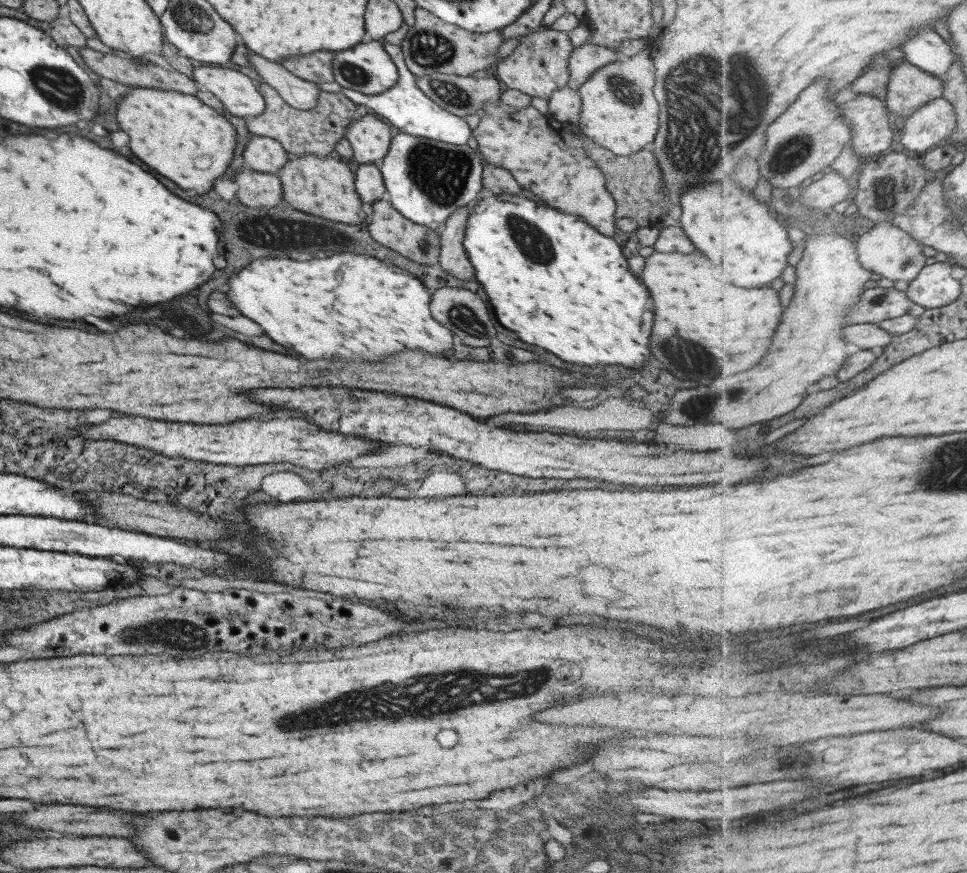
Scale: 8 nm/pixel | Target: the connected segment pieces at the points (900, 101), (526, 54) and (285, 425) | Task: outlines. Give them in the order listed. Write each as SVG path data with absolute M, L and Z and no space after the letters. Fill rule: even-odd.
M905 59L903 62L893 62L893 68L888 86L888 108L892 110L894 116L900 117L900 120L912 117L918 109L926 107L929 102L944 97L945 78L936 76L907 59L906 62Z
M546 28L542 32L534 32L522 38L512 54L498 61L496 74L502 85L508 89L549 100L556 89L567 86L569 56L574 49L568 33Z
M110 418L104 424L82 425L78 427L85 438L91 440L118 440L142 448L150 448L154 452L172 457L182 456L190 460L227 465L263 465L270 463L290 462L303 466L308 472L322 472L330 466L344 464L374 452L380 448L378 442L368 442L362 438L338 434L331 430L316 428L306 420L238 420L232 424L210 426L210 424L180 424L180 422L164 422L164 420L148 420L148 418Z

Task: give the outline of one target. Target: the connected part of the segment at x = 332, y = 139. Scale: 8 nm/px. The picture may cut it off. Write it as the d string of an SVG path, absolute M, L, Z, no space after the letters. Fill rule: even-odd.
M261 82L261 92L266 108L262 114L247 118L247 129L252 135L268 136L280 142L287 150L296 155L315 154L326 157L335 150L336 143L344 137L347 126L354 116L354 104L341 92L328 93L321 91L318 104L310 110L298 110L288 105L269 84Z

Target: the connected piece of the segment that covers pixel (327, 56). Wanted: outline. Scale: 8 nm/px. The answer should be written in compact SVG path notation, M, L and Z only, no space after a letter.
M314 52L312 56L300 56L284 60L284 68L304 80L320 85L323 82L334 82L332 70L334 52Z

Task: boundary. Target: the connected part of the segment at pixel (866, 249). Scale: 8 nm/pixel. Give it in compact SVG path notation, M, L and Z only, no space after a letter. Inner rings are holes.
M877 222L871 230L862 235L858 243L863 265L892 281L907 280L911 283L928 266L929 257L924 250L924 244L894 223Z

